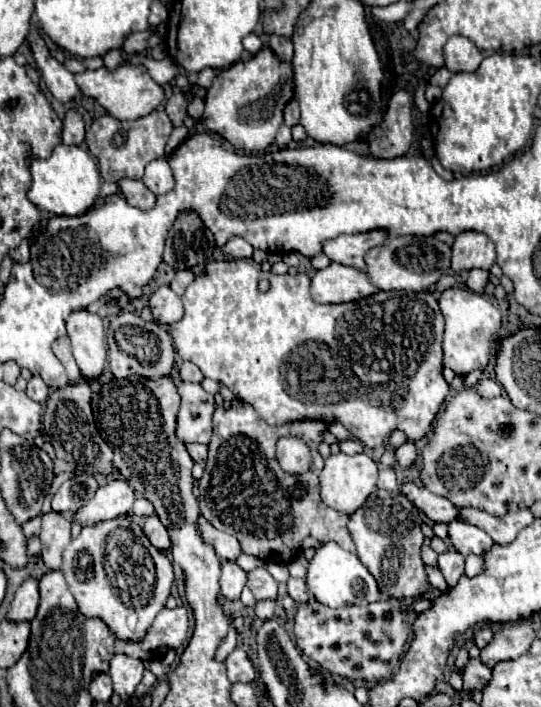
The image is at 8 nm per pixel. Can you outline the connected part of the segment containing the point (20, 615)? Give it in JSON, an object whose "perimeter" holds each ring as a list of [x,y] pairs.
{"perimeter":[[[28,577],[28,579],[22,581],[18,591],[14,593],[8,617],[12,621],[32,621],[34,615],[36,615],[38,603],[40,603],[38,579],[36,577]]]}

